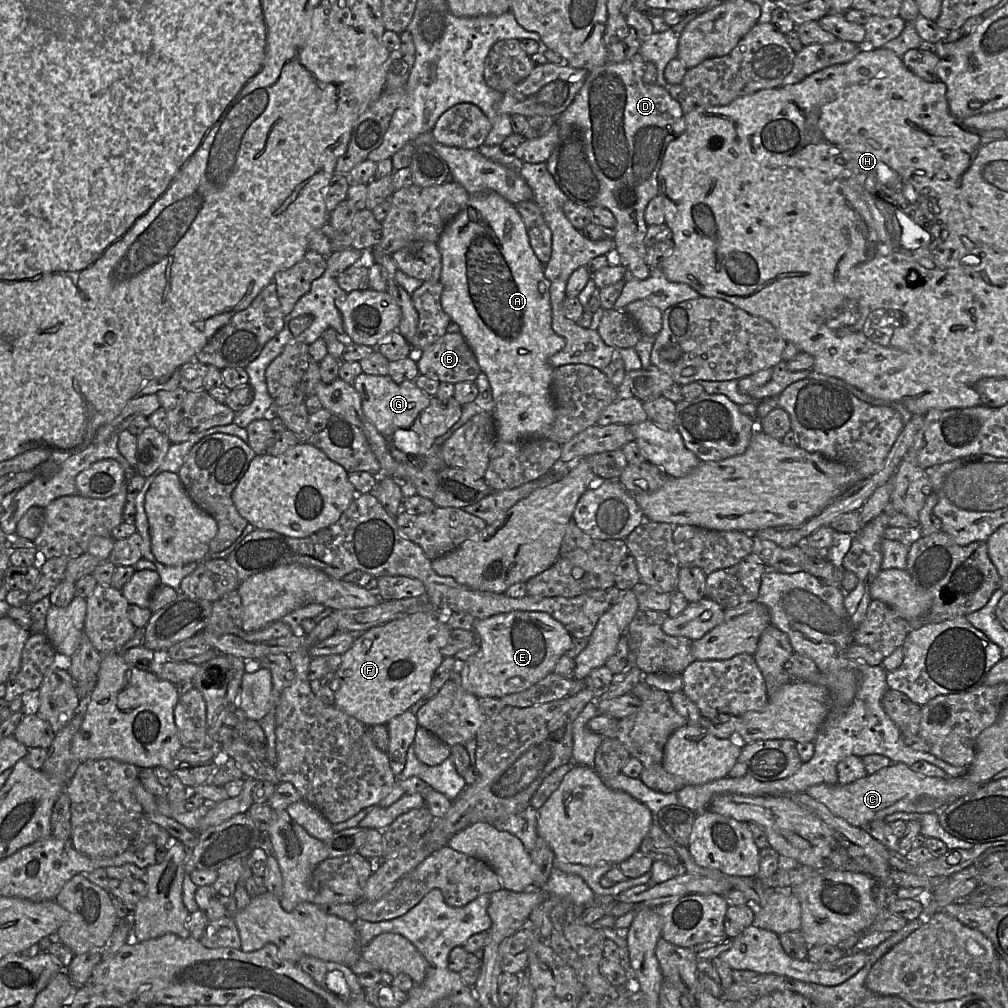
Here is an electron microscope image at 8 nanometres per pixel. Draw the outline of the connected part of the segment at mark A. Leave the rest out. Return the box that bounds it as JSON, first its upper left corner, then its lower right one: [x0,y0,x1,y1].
[437,191,566,442]

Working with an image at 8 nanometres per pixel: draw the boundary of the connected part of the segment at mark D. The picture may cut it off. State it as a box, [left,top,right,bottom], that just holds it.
[545,53,686,280]

